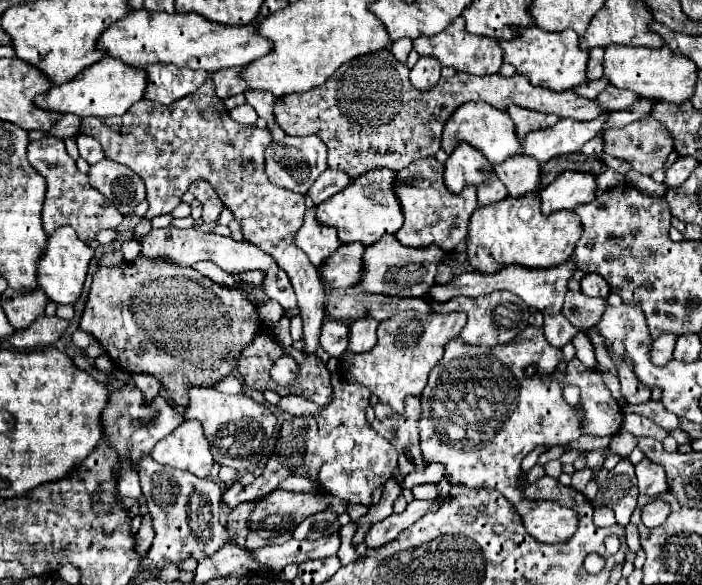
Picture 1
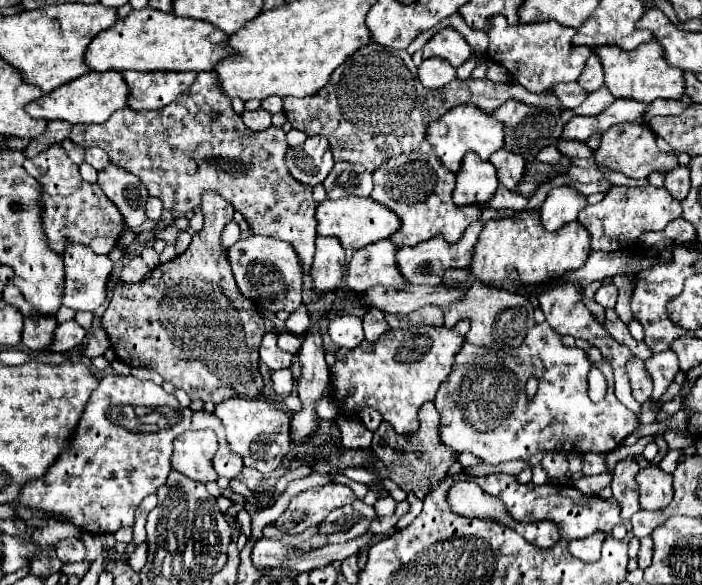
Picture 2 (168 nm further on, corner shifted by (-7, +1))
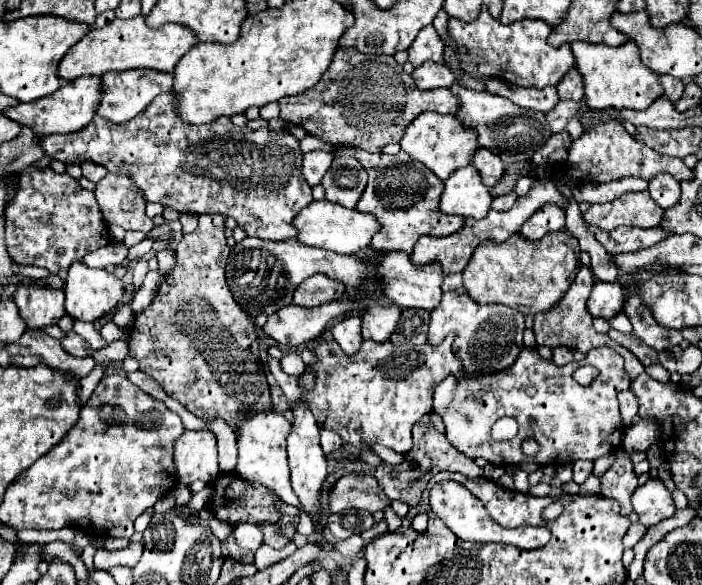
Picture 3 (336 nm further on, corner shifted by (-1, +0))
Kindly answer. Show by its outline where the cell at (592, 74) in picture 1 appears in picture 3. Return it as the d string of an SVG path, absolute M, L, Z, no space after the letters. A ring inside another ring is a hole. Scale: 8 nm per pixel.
M572 67L564 77L562 81L556 85L558 89L558 97L560 99L572 99L572 101L578 101L584 97L584 83L582 83L582 77L578 73L576 67Z

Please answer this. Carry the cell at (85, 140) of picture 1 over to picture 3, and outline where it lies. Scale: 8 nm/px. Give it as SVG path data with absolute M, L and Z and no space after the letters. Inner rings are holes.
M82 163L80 167L82 167L82 175L92 183L98 183L102 177L108 175L108 171L96 163Z

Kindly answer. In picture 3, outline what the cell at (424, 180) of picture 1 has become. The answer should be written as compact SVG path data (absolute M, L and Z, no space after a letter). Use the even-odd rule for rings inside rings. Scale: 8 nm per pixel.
M336 147L334 155L348 155L358 159L370 175L356 209L374 215L380 223L380 231L370 241L370 247L374 251L404 251L410 255L422 235L450 235L464 225L464 219L440 213L438 203L444 183L422 163L410 159L404 151L398 155L382 155L360 151L358 147Z

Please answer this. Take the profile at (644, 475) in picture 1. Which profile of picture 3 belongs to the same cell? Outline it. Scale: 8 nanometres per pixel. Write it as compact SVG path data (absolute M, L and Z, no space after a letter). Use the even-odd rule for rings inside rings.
M650 479L646 485L640 485L632 495L632 507L644 527L658 525L676 513L672 495L660 479Z

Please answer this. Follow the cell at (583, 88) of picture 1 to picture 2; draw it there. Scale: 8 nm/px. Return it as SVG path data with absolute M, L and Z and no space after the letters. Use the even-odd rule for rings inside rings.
M568 82L568 84L560 84L560 86L554 86L552 92L558 96L562 108L576 108L584 102L584 98L588 94L584 94L584 90L580 90L580 86L576 82Z

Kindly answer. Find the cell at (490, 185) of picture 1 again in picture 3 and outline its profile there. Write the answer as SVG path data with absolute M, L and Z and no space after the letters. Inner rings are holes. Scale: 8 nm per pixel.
M510 191L508 195L496 197L496 199L492 201L492 209L494 209L494 211L508 211L508 209L514 205L516 199L518 199L518 195L516 195L514 191Z

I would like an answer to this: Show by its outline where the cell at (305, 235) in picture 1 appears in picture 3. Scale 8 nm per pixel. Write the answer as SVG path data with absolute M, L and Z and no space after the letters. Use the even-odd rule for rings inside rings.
M314 275L308 277L296 291L294 291L294 305L312 309L312 307L320 307L324 303L332 303L332 301L340 301L344 295L344 285L326 277L326 275Z

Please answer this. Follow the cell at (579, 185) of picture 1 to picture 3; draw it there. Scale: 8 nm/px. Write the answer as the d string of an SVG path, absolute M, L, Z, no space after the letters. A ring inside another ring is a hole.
M548 203L522 225L520 235L528 241L538 241L546 233L562 231L562 227L564 227L564 211L558 211L556 205Z

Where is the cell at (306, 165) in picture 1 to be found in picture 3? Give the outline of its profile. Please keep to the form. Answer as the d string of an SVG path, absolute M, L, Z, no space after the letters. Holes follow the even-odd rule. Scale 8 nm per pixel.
M312 151L304 155L304 163L302 163L302 171L304 177L310 185L318 185L324 177L324 173L328 171L330 163L332 163L334 155L332 153L324 153L324 151Z

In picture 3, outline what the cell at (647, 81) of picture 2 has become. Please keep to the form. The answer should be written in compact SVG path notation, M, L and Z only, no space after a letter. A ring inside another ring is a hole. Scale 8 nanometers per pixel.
M578 41L570 47L576 59L576 69L584 79L584 101L590 109L646 109L662 95L658 75L644 67L636 43L626 41L624 45L610 47Z

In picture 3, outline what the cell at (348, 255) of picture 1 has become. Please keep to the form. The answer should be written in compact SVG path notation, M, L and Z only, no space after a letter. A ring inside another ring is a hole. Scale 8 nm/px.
M398 251L398 253L382 253L382 255L378 255L376 269L378 269L378 277L382 277L384 283L386 283L386 297L390 297L402 309L432 311L442 299L440 285L442 285L446 275L444 275L440 263L414 265L406 253Z

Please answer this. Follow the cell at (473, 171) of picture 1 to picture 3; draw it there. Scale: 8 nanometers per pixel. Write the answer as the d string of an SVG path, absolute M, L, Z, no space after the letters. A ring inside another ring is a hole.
M472 165L454 171L454 175L444 181L440 211L446 215L482 219L486 217L490 203L492 197L488 193L488 187L482 185L480 175Z

